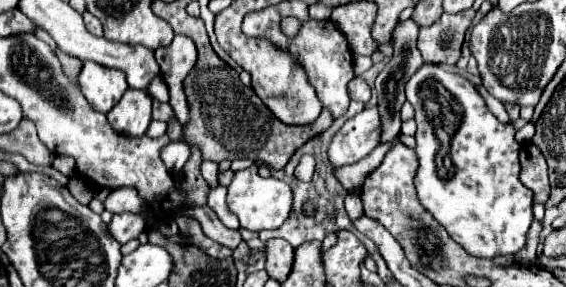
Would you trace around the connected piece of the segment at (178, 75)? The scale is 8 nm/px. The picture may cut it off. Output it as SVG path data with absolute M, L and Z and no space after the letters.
M175 35L172 43L167 47L156 50L155 59L162 69L162 79L170 91L170 105L176 113L176 119L182 127L190 121L190 109L184 93L182 81L196 65L197 49L193 41L182 35Z

